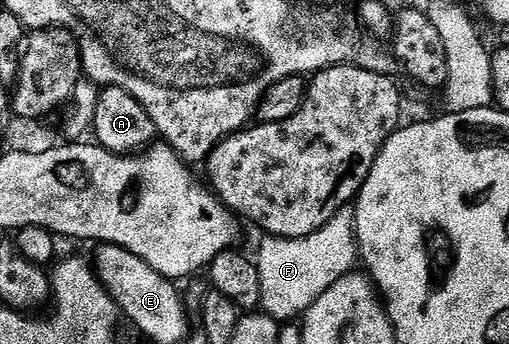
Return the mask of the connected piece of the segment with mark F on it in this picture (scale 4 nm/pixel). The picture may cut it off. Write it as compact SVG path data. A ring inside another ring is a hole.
M332 217L313 234L299 239L261 238L255 261L261 280L260 309L268 316L280 322L298 319L333 281L352 271L351 266L357 262L354 223L340 218Z

